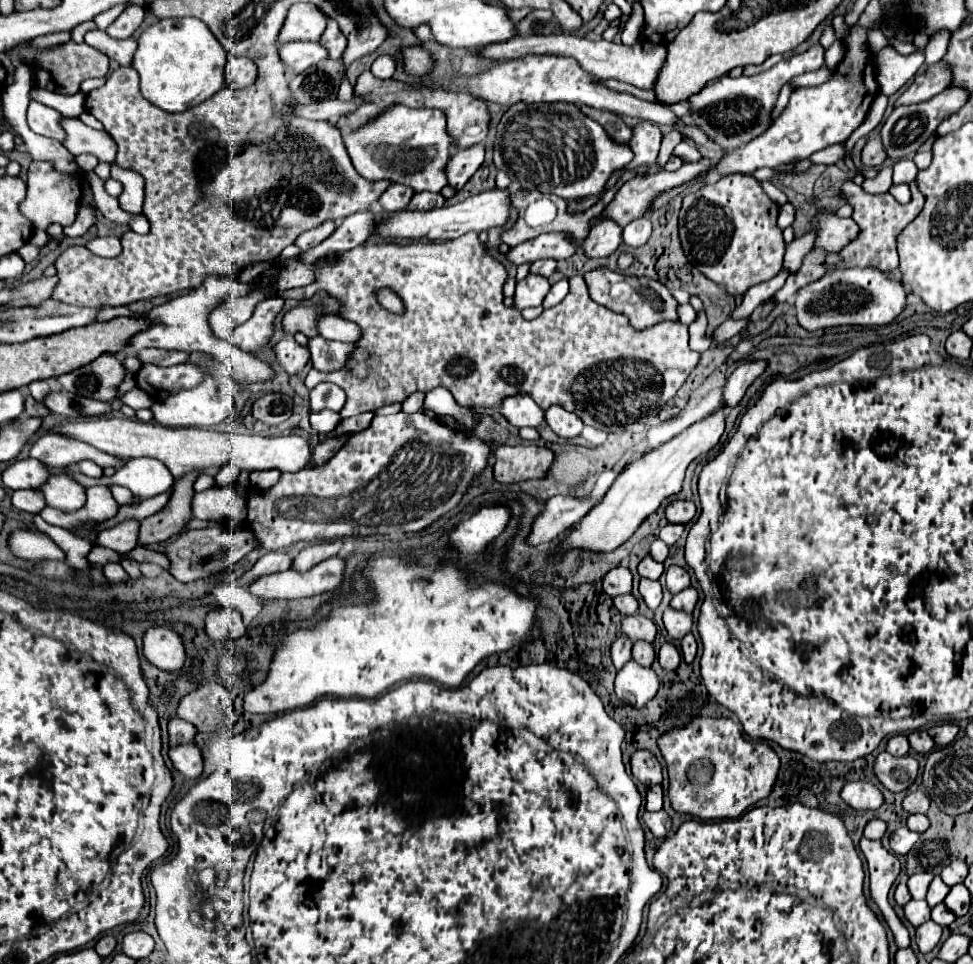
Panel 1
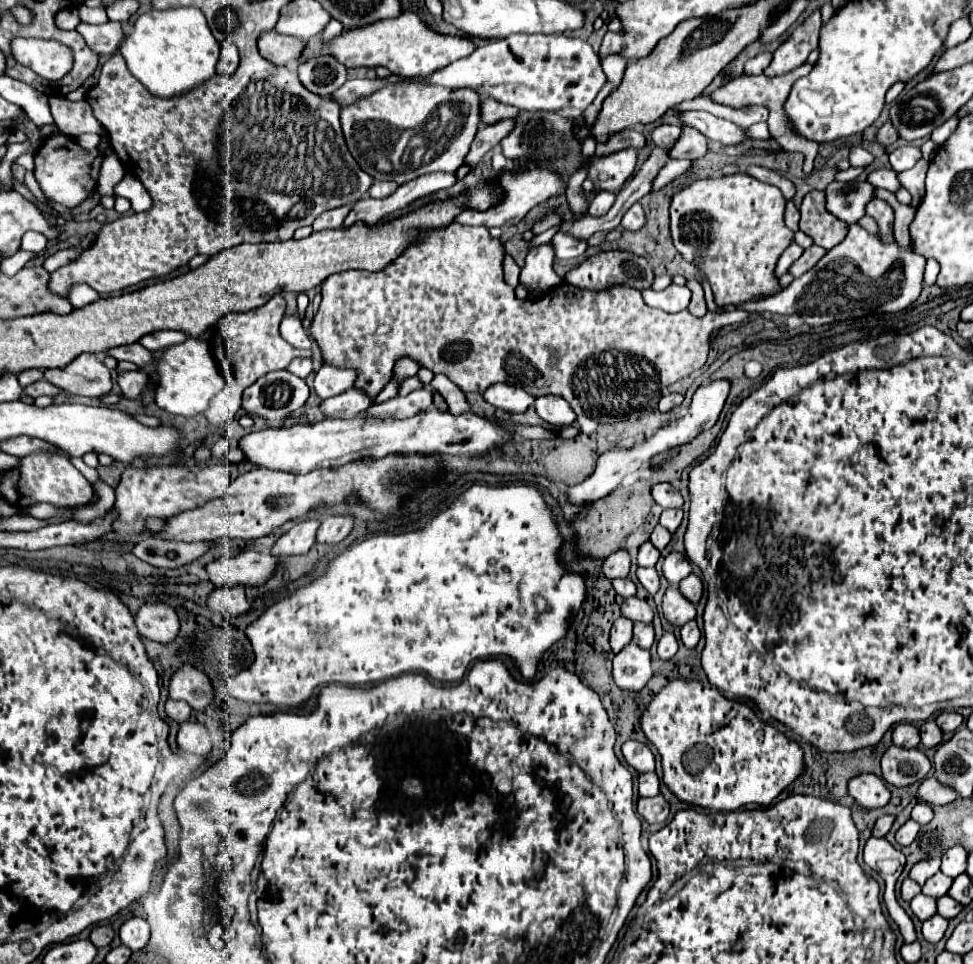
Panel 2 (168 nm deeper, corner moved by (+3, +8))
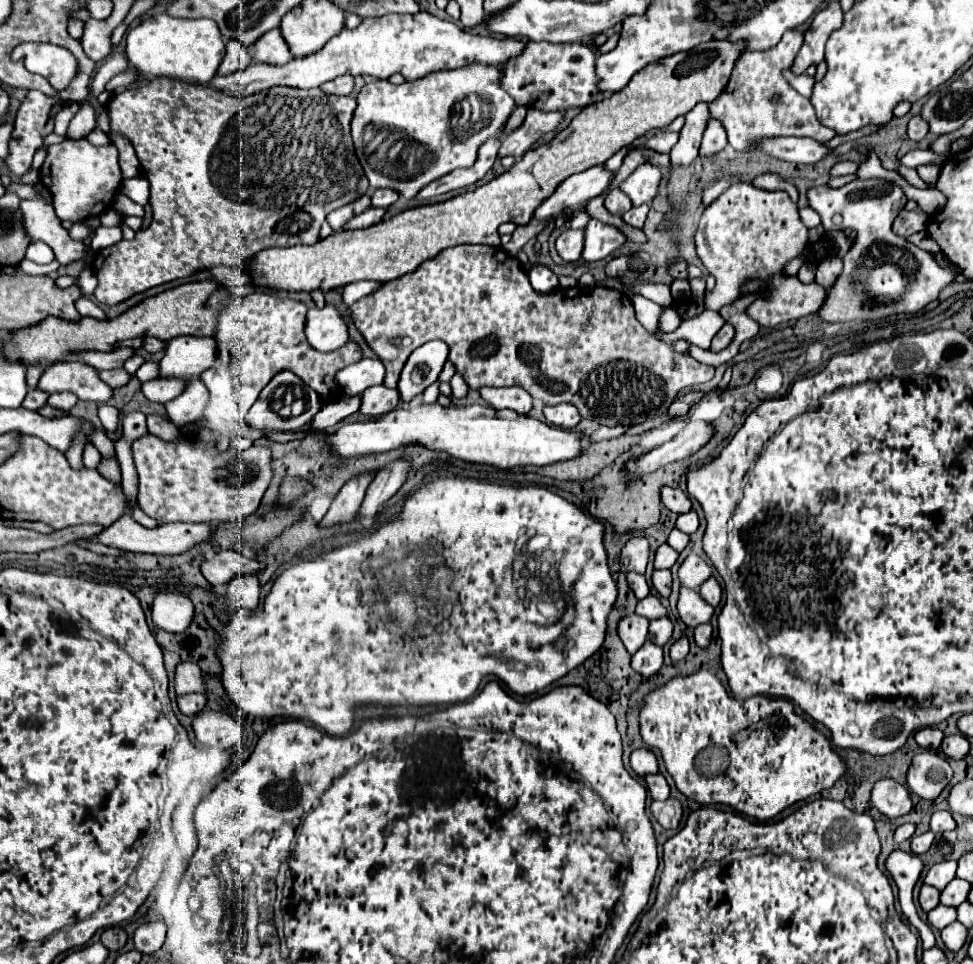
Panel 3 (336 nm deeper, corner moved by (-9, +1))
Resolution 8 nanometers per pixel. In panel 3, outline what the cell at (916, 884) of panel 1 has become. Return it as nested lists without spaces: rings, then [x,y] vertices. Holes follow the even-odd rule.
[[[942,861],[928,869],[924,883],[932,885],[936,889],[944,889],[954,877],[956,877],[956,861]]]

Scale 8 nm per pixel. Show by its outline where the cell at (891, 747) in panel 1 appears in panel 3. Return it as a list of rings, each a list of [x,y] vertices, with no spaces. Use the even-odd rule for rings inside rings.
[[[924,727],[924,729],[920,729],[920,731],[914,733],[916,743],[918,743],[920,747],[932,749],[932,751],[936,751],[936,749],[940,747],[942,737],[944,737],[944,733],[942,733],[938,727]]]

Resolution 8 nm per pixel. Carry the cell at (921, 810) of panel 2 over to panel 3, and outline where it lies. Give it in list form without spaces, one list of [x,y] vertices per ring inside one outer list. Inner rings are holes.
[[[934,811],[930,819],[930,831],[940,833],[940,831],[950,831],[956,827],[956,821],[952,819],[950,811]]]

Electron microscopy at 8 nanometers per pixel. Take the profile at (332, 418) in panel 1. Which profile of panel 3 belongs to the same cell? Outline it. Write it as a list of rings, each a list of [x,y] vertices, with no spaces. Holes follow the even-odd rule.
[[[376,385],[362,393],[360,413],[368,415],[368,417],[380,417],[380,415],[396,409],[398,401],[400,401],[398,389],[388,389],[384,385]]]

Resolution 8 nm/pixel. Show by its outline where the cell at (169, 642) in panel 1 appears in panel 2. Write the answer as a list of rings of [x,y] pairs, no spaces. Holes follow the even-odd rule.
[[[152,602],[144,604],[138,614],[134,616],[138,632],[144,638],[150,638],[154,642],[172,642],[178,634],[178,616],[176,610],[170,604],[164,602]]]

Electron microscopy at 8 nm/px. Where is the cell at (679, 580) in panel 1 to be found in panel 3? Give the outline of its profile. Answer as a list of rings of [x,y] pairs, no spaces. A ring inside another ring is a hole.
[[[690,553],[690,555],[682,561],[682,565],[680,565],[680,569],[678,569],[678,579],[680,579],[680,583],[682,583],[684,587],[688,587],[688,589],[694,589],[694,591],[696,591],[710,575],[712,575],[710,563],[704,561],[702,557],[698,557],[696,553]]]

